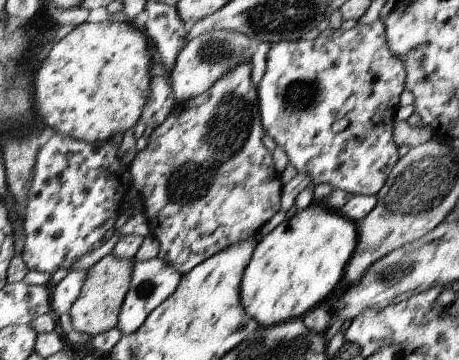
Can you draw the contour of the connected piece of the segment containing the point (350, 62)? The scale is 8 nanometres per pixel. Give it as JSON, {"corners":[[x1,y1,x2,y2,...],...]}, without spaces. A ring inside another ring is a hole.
{"corners":[[375,20,371,24,365,26,356,25,349,30,337,30,330,36,318,36,313,40,298,41,281,41,271,44,266,56,266,72,258,85,258,95,262,113,262,125,266,129,266,134,274,140,276,146,281,146,288,156,288,162,297,170,297,172,305,172,311,176,313,184,329,184,335,189,351,192,353,195,373,195,379,194,379,190,383,188,383,184,387,182,391,169,397,161,398,146,393,141,393,123,396,113,399,110,399,97,405,89,406,70,402,59,395,58,395,55,387,48,386,30,383,20],[337,122,345,122,347,126,339,132,333,132,335,128,331,124]]}

